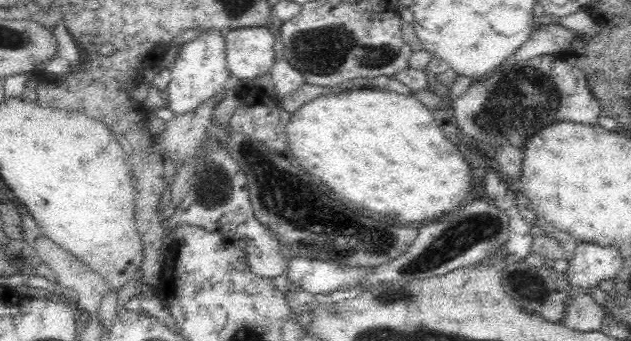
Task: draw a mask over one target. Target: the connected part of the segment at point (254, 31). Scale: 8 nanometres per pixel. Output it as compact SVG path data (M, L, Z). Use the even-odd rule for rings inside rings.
M244 26L220 31L230 75L252 80L271 72L277 37L264 26Z

